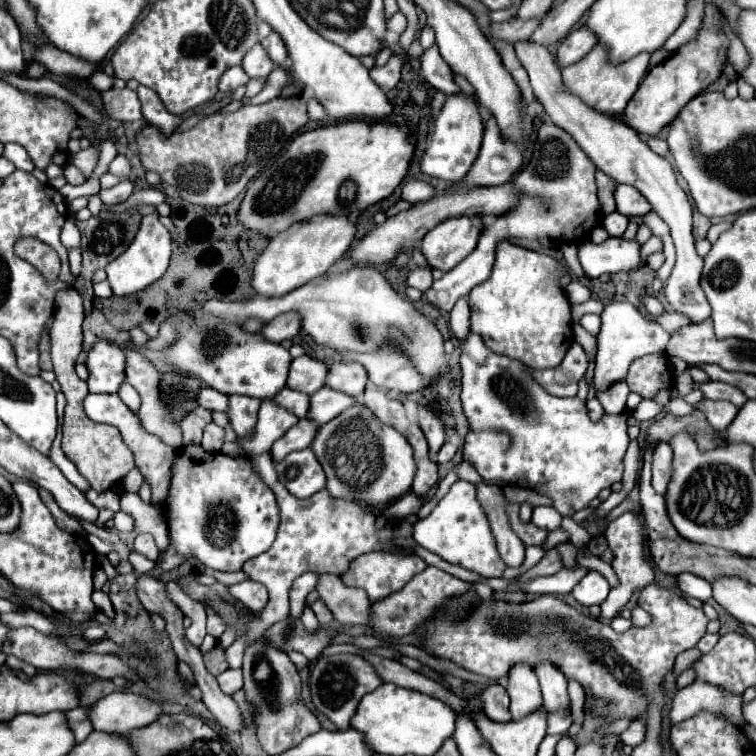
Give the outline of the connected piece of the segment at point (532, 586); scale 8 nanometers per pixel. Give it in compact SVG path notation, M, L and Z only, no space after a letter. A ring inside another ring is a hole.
M562 567L556 575L550 577L536 577L522 587L522 591L526 593L538 593L538 595L568 595L574 585L586 575L586 567Z

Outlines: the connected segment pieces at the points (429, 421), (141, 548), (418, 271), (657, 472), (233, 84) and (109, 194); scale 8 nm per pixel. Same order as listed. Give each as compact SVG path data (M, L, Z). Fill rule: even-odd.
M420 409L420 421L418 421L418 425L424 431L424 437L426 437L428 447L430 447L430 457L434 459L438 449L444 443L444 427L442 427L440 419L432 411L428 411L428 409Z
M142 533L142 535L136 537L136 541L134 541L134 551L142 553L142 555L146 555L148 559L154 559L154 561L158 561L158 557L160 557L160 551L158 551L158 547L156 547L156 543L154 543L154 537L152 537L150 533Z
M410 265L410 273L408 273L408 285L420 289L422 293L432 285L432 273L426 267L418 267L418 265Z
M658 443L652 457L652 487L656 493L664 495L672 479L672 447L668 443Z
M230 67L230 69L222 75L218 89L220 89L220 93L226 95L226 93L232 93L234 89L246 85L248 81L250 81L250 77L244 73L242 67Z
M124 179L116 187L112 187L112 189L102 189L100 191L100 199L104 203L124 203L132 195L132 191L134 191L134 183Z

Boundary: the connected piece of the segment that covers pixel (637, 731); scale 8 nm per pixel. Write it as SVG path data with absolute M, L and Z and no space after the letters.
M638 717L632 721L632 725L620 733L620 739L624 745L630 745L630 747L638 747L646 737L646 719L644 717Z

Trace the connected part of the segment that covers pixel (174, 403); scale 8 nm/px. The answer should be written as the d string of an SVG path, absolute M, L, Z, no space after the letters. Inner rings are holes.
M166 371L160 375L160 401L164 403L166 413L174 423L180 423L190 411L198 407L198 393L202 383L188 373Z

